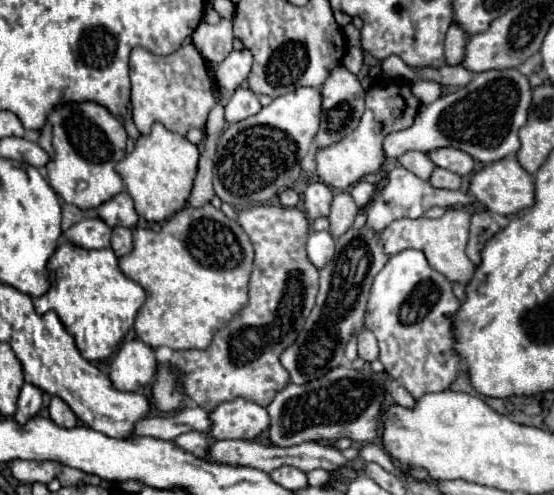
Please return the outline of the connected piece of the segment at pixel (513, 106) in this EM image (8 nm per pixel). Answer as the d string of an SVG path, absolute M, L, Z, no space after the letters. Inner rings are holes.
M505 68L497 72L479 72L461 90L437 98L429 106L421 106L411 128L391 132L383 140L385 156L397 158L407 150L429 152L435 148L451 146L467 152L483 164L497 162L509 154L515 154L521 146L517 140L519 128L527 120L531 104L529 80L517 68Z

